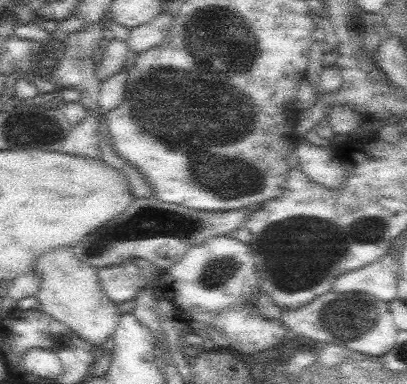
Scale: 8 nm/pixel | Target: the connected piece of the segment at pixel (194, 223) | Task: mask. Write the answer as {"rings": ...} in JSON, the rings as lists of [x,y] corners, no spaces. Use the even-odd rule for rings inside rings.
{"rings":[[[134,197],[129,208],[98,231],[92,231],[77,242],[73,251],[81,260],[97,269],[119,265],[133,257],[148,259],[162,272],[179,263],[187,251],[210,239],[235,233],[246,225],[248,215],[258,209],[256,205],[235,211],[197,211],[185,204],[167,203],[154,197]]]}

